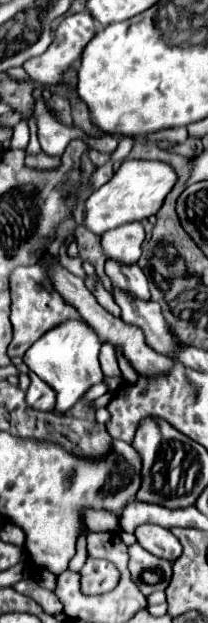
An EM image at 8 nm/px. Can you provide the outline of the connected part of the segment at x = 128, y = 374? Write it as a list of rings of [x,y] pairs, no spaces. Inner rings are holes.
[[[117,350],[117,362],[119,362],[119,370],[121,370],[125,382],[133,384],[133,382],[137,380],[137,372],[135,372],[135,368],[131,366],[131,362],[127,362],[127,358],[125,358],[119,350]]]

